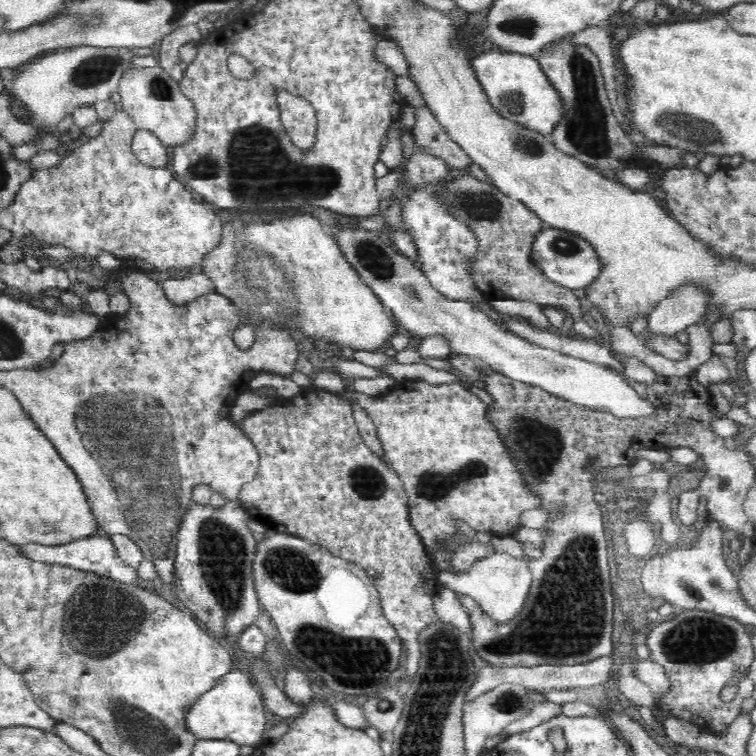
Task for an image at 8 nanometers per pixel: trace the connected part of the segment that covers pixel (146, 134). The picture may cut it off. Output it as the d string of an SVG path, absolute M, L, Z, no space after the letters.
M138 131L131 145L139 162L151 168L167 168L168 148L149 131Z

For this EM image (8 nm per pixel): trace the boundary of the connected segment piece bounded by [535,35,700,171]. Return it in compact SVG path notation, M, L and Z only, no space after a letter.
M571 35L549 42L535 55L552 86L561 93L565 114L552 132L554 146L564 154L586 164L592 169L622 171L639 168L638 159L650 159L660 163L661 171L672 168L696 168L699 160L692 152L681 148L652 147L640 149L629 140L614 117L600 72L599 58L583 44L574 44Z

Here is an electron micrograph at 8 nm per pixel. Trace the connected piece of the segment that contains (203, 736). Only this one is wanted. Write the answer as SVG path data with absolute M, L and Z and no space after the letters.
M234 665L218 681L214 688L205 692L188 713L188 728L190 733L197 736L197 740L231 740L236 744L259 746L262 744L264 731L269 727L270 714L266 711L266 704L258 686L250 672Z

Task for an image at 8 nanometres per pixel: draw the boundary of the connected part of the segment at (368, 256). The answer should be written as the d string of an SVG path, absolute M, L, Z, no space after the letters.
M346 224L340 226L335 243L350 266L375 292L402 328L412 332L414 336L422 339L442 335L450 343L450 352L478 357L503 376L543 388L560 401L605 410L622 419L650 417L655 412L655 407L640 398L626 383L626 376L619 371L611 370L603 364L578 360L556 350L536 346L501 328L472 303L444 299L429 283L422 270L410 258L398 253L382 234Z

